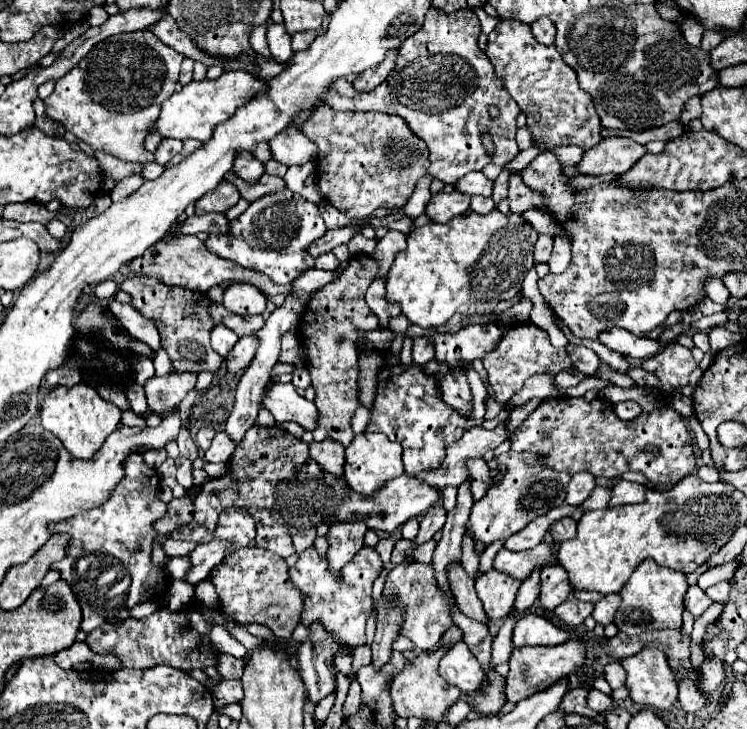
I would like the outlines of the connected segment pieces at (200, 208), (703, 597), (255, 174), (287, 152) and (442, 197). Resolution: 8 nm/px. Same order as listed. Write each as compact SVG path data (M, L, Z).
M221 182L209 196L201 196L195 204L195 214L209 214L209 212L227 212L239 202L239 192L233 184Z
M689 586L685 598L683 598L683 608L693 614L693 618L699 618L707 608L711 606L709 596L699 588L699 586Z
M237 152L237 160L233 160L233 172L245 182L255 182L263 176L263 164L249 152Z
M285 128L285 132L279 132L273 140L269 140L269 148L273 160L285 166L305 164L317 158L317 146L301 130Z
M461 192L435 194L427 204L427 214L433 222L449 222L455 216L465 216L471 210L471 196Z

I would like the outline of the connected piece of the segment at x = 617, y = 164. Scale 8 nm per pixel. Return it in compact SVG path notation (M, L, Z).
M603 138L595 148L583 154L577 170L593 176L607 172L625 174L643 154L647 154L647 148L631 138Z

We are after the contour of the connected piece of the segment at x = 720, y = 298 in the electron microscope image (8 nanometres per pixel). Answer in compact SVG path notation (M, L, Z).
M717 278L707 280L705 292L709 294L709 298L711 298L715 304L721 304L721 306L727 306L727 302L729 302L729 298L731 298L729 290L725 288L725 284L723 284L721 280L717 280Z

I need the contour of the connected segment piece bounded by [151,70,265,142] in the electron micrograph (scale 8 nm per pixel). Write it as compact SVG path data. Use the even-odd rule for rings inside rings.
M243 70L223 72L217 80L207 80L207 78L201 82L193 80L187 86L183 86L181 92L173 94L163 102L161 116L157 124L151 128L151 132L159 132L161 136L171 136L179 140L197 138L205 142L209 140L209 136L213 136L213 128L217 124L229 120L229 116L233 116L233 112L241 104L247 104L253 96L257 96L257 92L265 92L265 82Z

